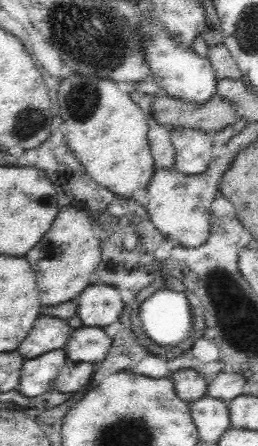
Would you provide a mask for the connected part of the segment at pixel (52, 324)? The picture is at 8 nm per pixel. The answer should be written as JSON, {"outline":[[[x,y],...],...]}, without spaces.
{"outline":[[[42,317],[34,323],[30,335],[16,349],[24,360],[34,359],[54,350],[63,349],[73,329],[62,319]]]}

